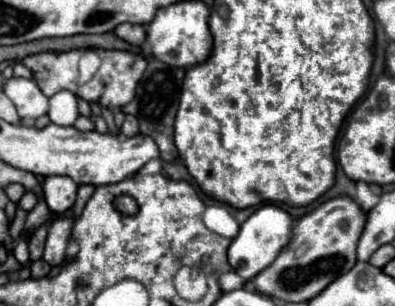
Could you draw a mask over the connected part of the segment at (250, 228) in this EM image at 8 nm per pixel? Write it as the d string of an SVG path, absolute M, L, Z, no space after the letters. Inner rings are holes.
M264 205L260 209L256 209L242 225L238 235L232 239L230 247L228 247L228 263L230 267L244 279L250 281L254 275L258 275L264 267L268 267L276 255L288 245L290 241L290 231L292 231L292 217L276 207L276 205Z

